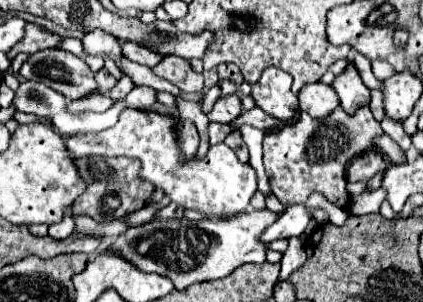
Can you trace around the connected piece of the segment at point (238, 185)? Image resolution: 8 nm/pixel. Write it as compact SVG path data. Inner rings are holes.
M124 110L115 126L99 133L75 135L67 137L65 141L67 151L71 157L83 155L105 155L105 157L139 157L143 181L149 181L155 189L163 189L165 197L173 203L195 209L205 217L211 215L237 215L243 213L249 205L251 195L257 191L257 175L249 163L239 161L233 149L225 143L215 145L209 149L205 159L197 155L185 157L181 151L181 137L179 137L179 123L175 117L167 113L153 113L153 111Z

